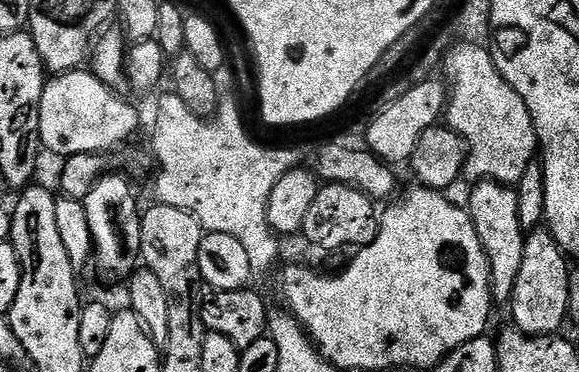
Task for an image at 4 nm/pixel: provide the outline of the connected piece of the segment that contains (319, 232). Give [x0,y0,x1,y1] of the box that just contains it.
[302,184,379,252]

